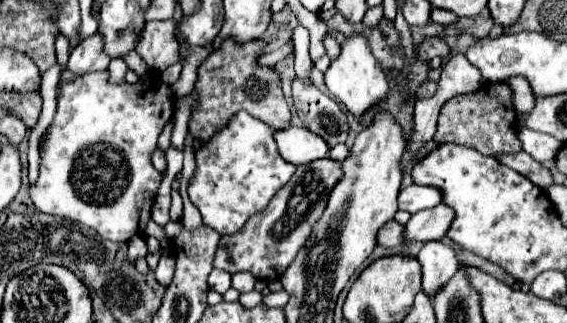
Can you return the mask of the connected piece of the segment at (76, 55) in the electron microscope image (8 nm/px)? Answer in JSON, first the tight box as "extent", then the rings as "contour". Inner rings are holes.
{"extent":[67,34,109,74],"contour":[[[95,34],[71,50],[67,70],[71,70],[73,74],[101,72],[107,70],[107,64],[109,58],[103,54],[103,40],[99,38],[99,34]]]}

